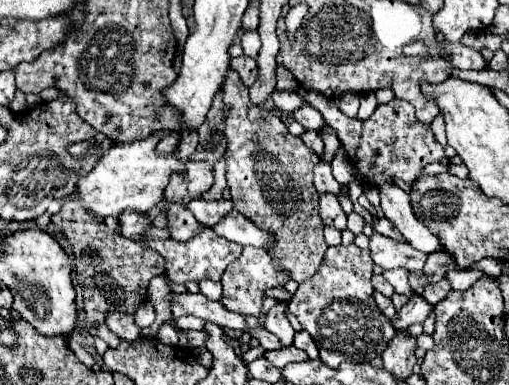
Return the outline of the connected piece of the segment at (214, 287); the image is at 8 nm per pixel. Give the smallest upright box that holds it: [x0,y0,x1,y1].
[199,279,221,301]

